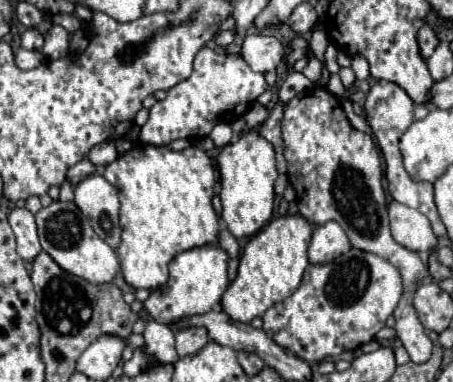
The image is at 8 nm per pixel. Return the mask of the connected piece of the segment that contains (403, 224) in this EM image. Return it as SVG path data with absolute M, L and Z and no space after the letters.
M395 200L387 204L387 212L395 242L399 242L401 246L413 252L421 252L421 250L429 252L437 246L437 236L433 234L429 220L421 212L405 204L399 204Z

